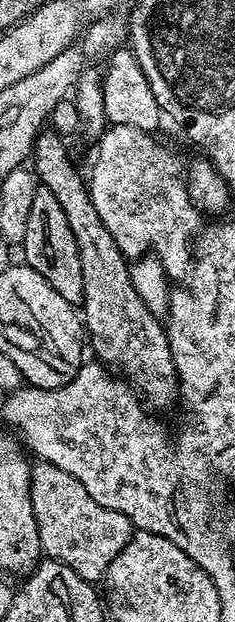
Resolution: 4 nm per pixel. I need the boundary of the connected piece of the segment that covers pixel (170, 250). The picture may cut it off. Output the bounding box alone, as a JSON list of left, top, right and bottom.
[89,125,201,276]

